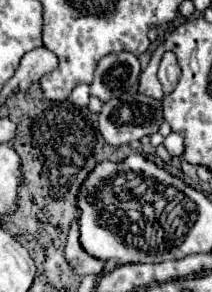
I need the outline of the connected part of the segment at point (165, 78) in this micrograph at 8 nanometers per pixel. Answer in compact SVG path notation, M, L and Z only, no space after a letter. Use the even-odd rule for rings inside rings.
M166 51L162 55L160 69L158 69L158 79L160 79L166 93L170 93L176 87L176 83L180 79L180 67L178 67L178 59L176 59L176 55L172 55L172 51Z

